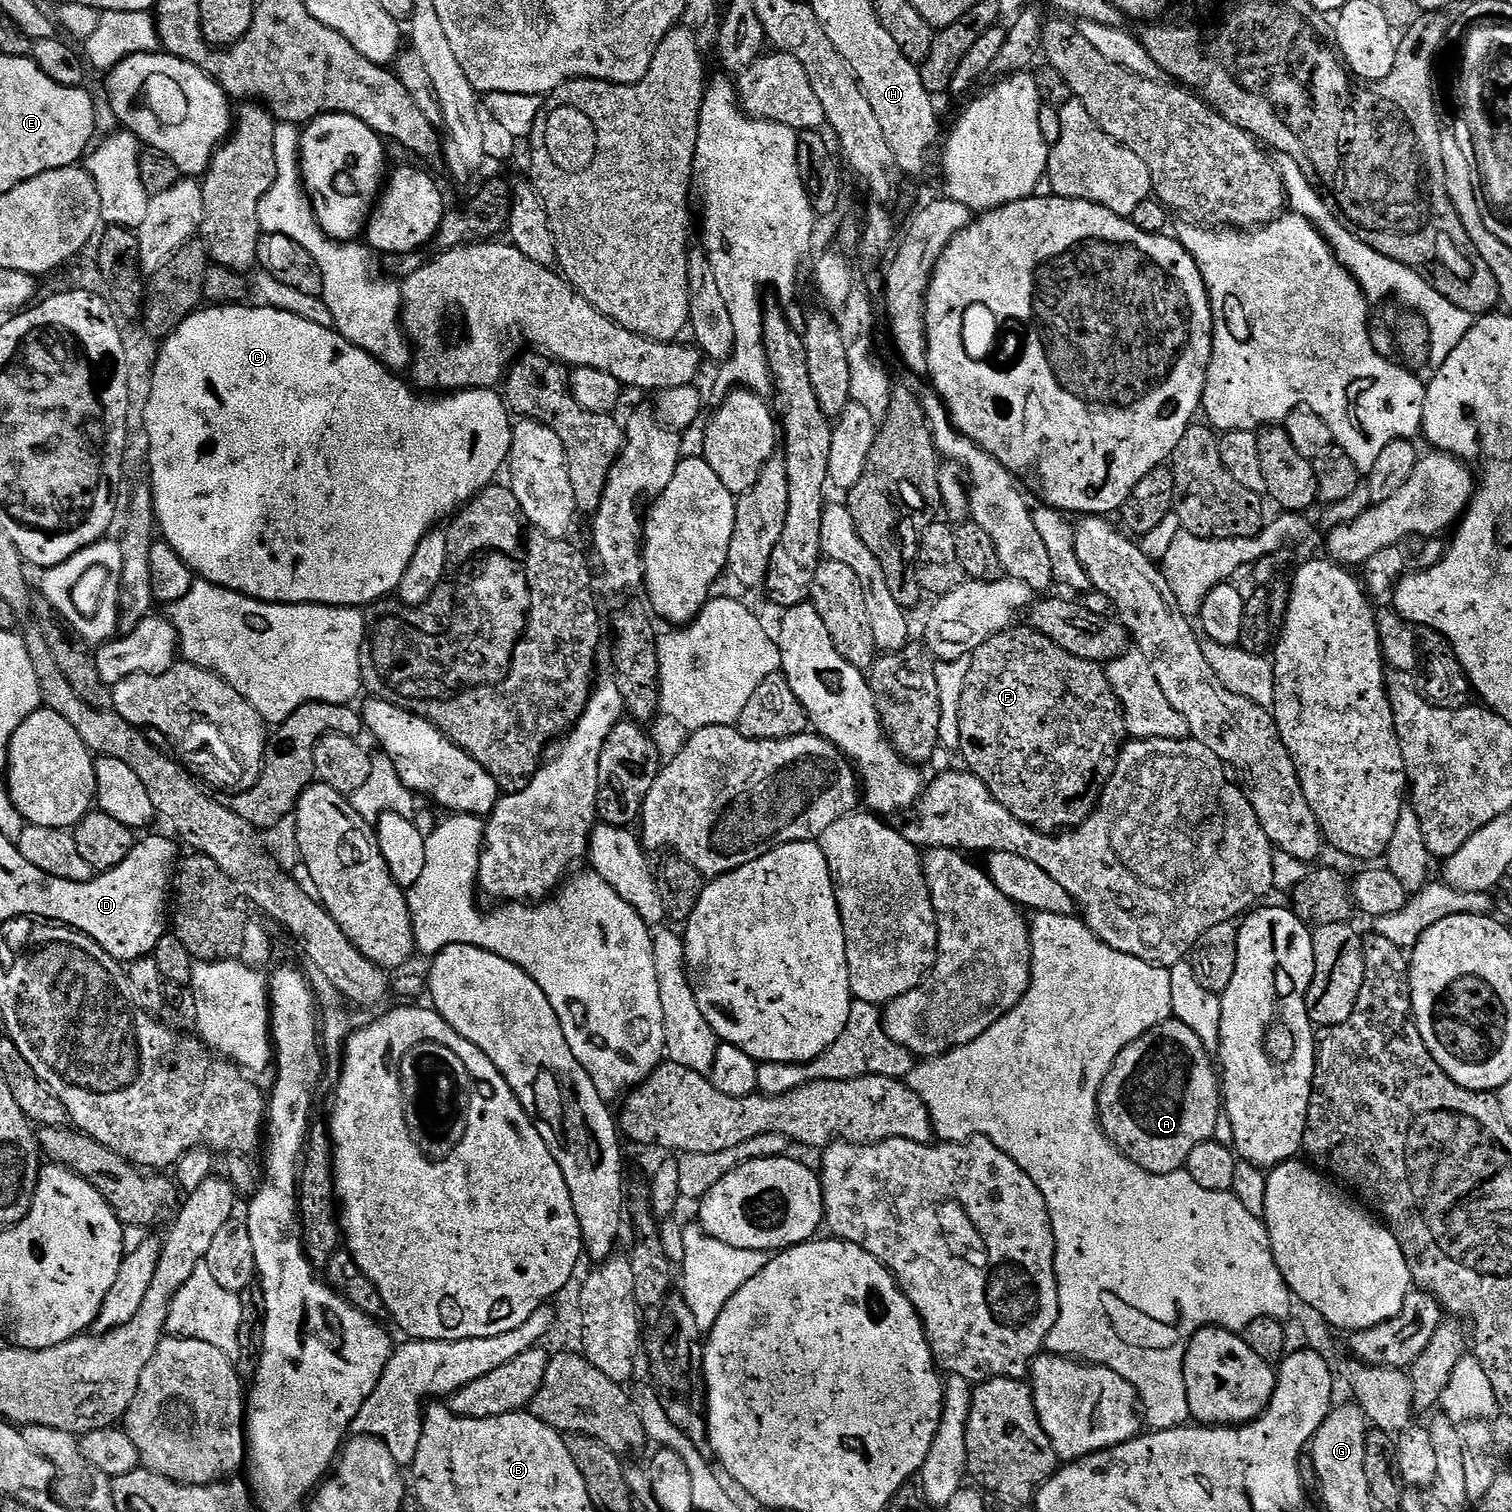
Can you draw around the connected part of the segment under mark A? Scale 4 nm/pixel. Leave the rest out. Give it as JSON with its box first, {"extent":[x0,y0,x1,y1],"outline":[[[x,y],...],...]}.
{"extent":[1100,1018,1222,1175],"outline":[[[1175,1018],[1163,1020],[1159,1026],[1142,1034],[1142,1038],[1130,1042],[1130,1046],[1126,1046],[1126,1050],[1122,1050],[1122,1054],[1118,1054],[1114,1066],[1106,1074],[1100,1087],[1100,1125],[1102,1130],[1125,1156],[1129,1156],[1138,1166],[1142,1166],[1146,1171],[1156,1175],[1169,1175],[1183,1169],[1187,1165],[1190,1153],[1194,1151],[1194,1146],[1202,1146],[1202,1142],[1213,1139],[1217,1135],[1216,1127],[1219,1124],[1222,1124],[1222,1080],[1218,1075],[1213,1053],[1208,1052],[1206,1046],[1202,1046],[1198,1034],[1194,1034],[1194,1030],[1190,1030],[1190,1026],[1186,1026],[1181,1020]]]}

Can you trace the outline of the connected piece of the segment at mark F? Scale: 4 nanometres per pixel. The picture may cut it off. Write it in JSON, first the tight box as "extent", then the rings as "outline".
{"extent":[958,626,1129,834],"outline":[[[1013,626],[990,637],[986,642],[982,642],[982,646],[978,646],[978,650],[972,653],[970,663],[972,665],[964,672],[964,688],[960,703],[960,747],[958,749],[959,755],[964,755],[964,760],[968,763],[965,764],[967,771],[972,772],[981,782],[987,784],[990,794],[994,794],[994,798],[1002,802],[1002,806],[1006,806],[1006,810],[1010,810],[1010,814],[1014,814],[1018,822],[1029,824],[1031,828],[1037,828],[1039,832],[1059,834],[1085,824],[1096,811],[1100,795],[1104,793],[1104,787],[1108,785],[1114,774],[1120,751],[1123,750],[1129,739],[1128,727],[1124,721],[1124,708],[1110,686],[1107,671],[1101,665],[1089,660],[1074,658],[1074,654],[1062,650],[1058,642],[1050,642],[1046,634],[1038,634],[1027,626]]]}

